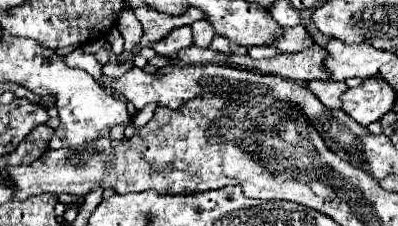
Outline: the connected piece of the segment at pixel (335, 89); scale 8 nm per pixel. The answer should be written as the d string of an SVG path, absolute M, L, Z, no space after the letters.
M324 80L308 82L308 90L316 94L316 98L320 98L320 102L324 102L324 106L328 106L330 110L342 106L340 96L346 88L348 88L346 82L324 82Z

